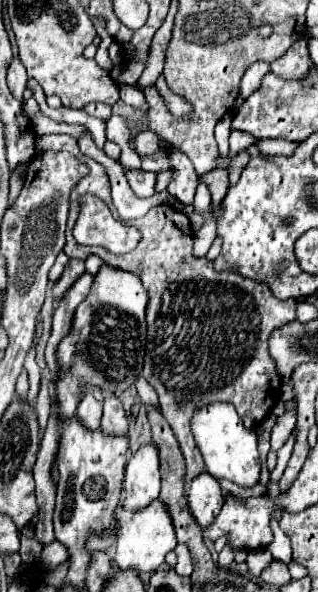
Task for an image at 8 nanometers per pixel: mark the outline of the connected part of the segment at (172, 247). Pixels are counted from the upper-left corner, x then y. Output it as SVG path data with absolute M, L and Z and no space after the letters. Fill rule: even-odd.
M44 135L38 141L36 151L68 151L74 157L78 157L84 165L88 165L90 173L86 175L86 179L80 181L78 189L74 189L72 199L70 199L70 215L68 215L68 229L66 229L66 245L64 251L68 257L78 257L84 259L90 253L96 253L98 257L102 257L106 263L116 265L124 271L134 273L142 285L144 291L148 293L150 301L146 307L146 323L148 323L148 343L146 343L146 355L144 355L144 379L156 389L158 397L160 397L160 407L162 407L162 415L164 419L170 423L174 435L178 437L178 443L182 447L184 459L186 459L186 483L190 483L198 473L204 471L204 461L200 451L196 449L192 431L190 431L190 413L194 411L194 407L198 405L206 405L206 403L214 403L214 401L228 401L236 407L240 419L244 421L244 425L248 429L256 429L262 419L272 411L274 403L278 401L278 393L280 393L280 377L274 369L274 361L266 349L266 341L272 329L276 329L278 325L284 325L286 321L296 319L296 299L288 299L288 301L280 301L276 299L270 289L264 283L252 281L248 277L240 277L236 273L220 273L214 269L214 263L208 257L194 257L192 255L192 229L190 229L190 219L182 213L176 211L170 205L158 205L152 207L150 213L142 219L134 221L134 227L140 231L140 241L136 245L136 249L124 253L124 255L114 255L108 249L94 249L94 247L84 247L78 245L72 237L72 227L74 227L79 211L79 199L82 195L96 195L100 197L110 211L114 213L114 217L118 217L112 201L110 201L110 179L108 173L102 165L98 165L94 159L86 157L80 149L74 137L70 135Z

